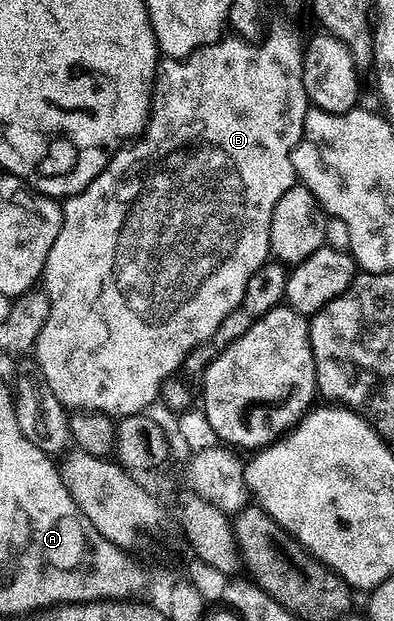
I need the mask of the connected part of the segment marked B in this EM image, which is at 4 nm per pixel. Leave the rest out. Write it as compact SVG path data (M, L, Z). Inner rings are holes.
M269 30L259 43L250 43L247 39L241 39L239 37L228 38L224 37L221 38L219 43L211 43L205 47L199 47L194 53L190 53L184 59L161 58L158 63L156 82L152 89L152 109L148 117L148 126L144 128L143 135L139 136L131 145L121 147L113 155L111 161L102 169L102 173L98 173L98 177L94 177L94 181L90 181L90 185L86 185L84 191L80 191L76 195L67 196L63 200L62 210L64 216L62 217L62 229L58 233L58 238L54 240L54 249L50 249L50 253L46 257L46 265L44 266L42 276L42 289L50 297L50 317L46 317L46 325L42 325L42 333L38 333L38 337L36 338L34 358L36 364L42 369L46 381L54 393L54 397L58 397L58 401L66 409L75 409L77 412L99 411L102 415L113 417L138 415L147 412L148 407L152 403L157 402L164 383L168 379L173 378L183 368L184 358L197 345L206 342L214 333L214 329L218 329L218 325L222 325L222 317L226 317L226 313L230 313L242 302L242 293L246 293L246 281L250 281L250 277L254 277L254 273L262 264L269 262L270 217L274 217L274 205L278 205L282 193L286 193L286 189L297 186L298 180L296 170L292 164L292 151L299 145L301 139L304 138L304 118L308 110L310 110L310 104L306 97L306 89L302 85L302 64L304 63L302 43L301 40L296 40L288 31Z

